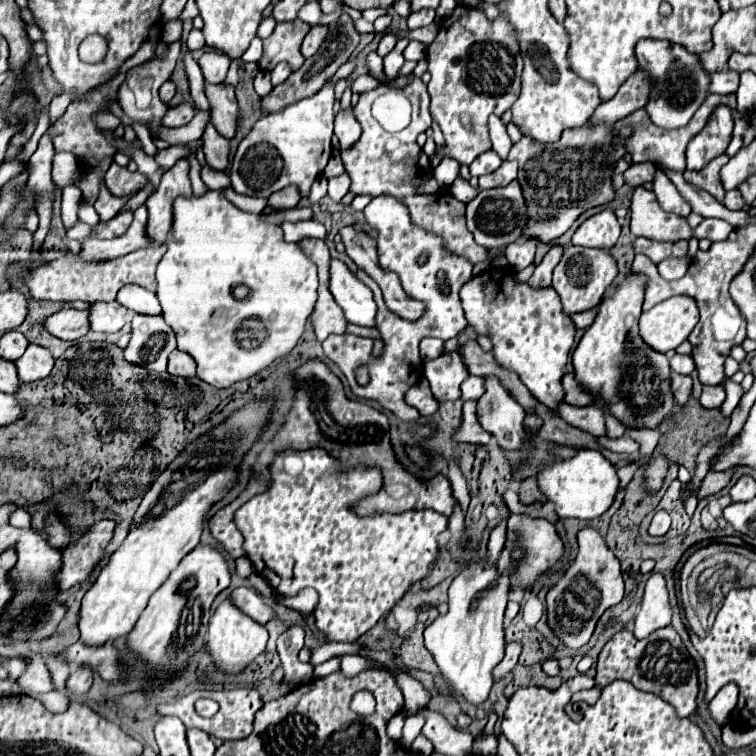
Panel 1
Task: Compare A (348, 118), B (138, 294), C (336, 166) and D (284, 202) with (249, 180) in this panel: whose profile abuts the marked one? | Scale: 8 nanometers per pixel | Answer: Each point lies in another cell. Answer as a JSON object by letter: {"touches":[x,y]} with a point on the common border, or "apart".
{"A":{"touches":[334,122]},"B":"apart","C":{"touches":[327,163]},"D":{"touches":[287,186]}}

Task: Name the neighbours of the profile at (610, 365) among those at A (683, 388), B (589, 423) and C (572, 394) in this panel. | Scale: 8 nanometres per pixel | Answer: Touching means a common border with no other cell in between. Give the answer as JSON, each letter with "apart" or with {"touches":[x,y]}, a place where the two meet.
{"A":{"touches":[673,390]},"B":{"touches":[599,407]},"C":{"touches":[582,387]}}

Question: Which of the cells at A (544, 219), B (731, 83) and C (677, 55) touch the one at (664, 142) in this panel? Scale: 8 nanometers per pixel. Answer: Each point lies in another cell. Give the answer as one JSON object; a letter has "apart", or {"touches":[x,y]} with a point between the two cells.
{"A":{"touches":[623,146]},"B":{"touches":[722,93]},"C":{"touches":[674,128]}}

